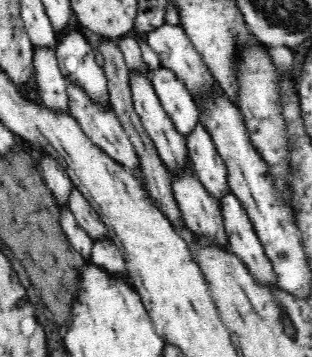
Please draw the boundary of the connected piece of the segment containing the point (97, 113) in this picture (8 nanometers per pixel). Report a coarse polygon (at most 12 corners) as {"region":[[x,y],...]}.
{"region":[[68,82],[69,114],[126,169],[140,159],[110,102]]}

